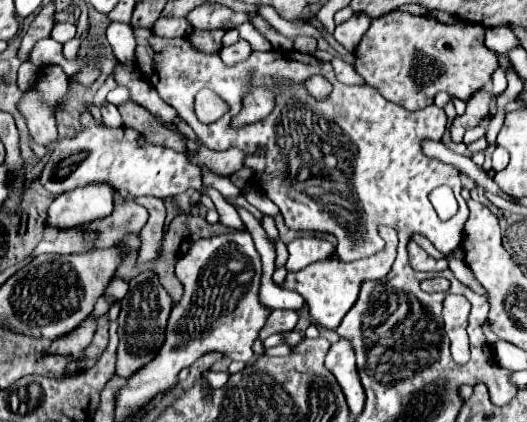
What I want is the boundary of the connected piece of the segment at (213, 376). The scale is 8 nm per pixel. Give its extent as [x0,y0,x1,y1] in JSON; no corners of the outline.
[205,371,229,389]

